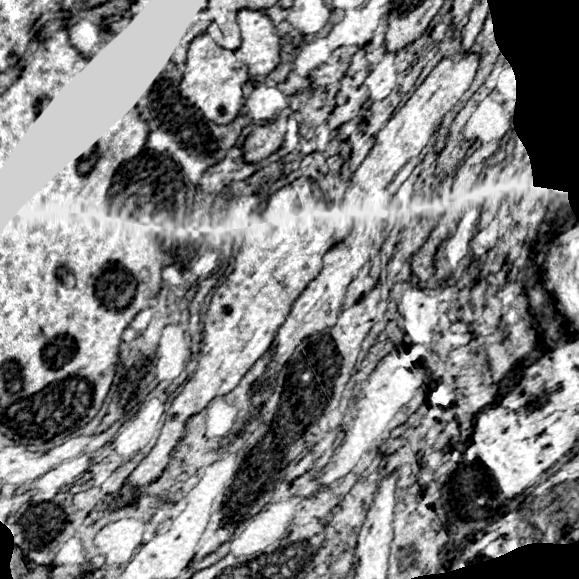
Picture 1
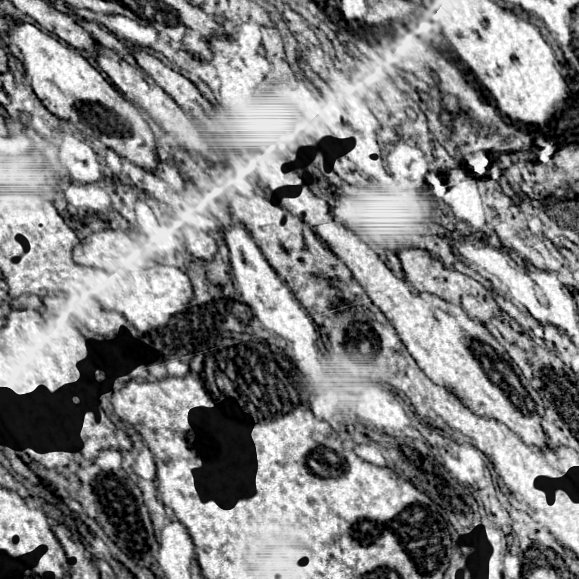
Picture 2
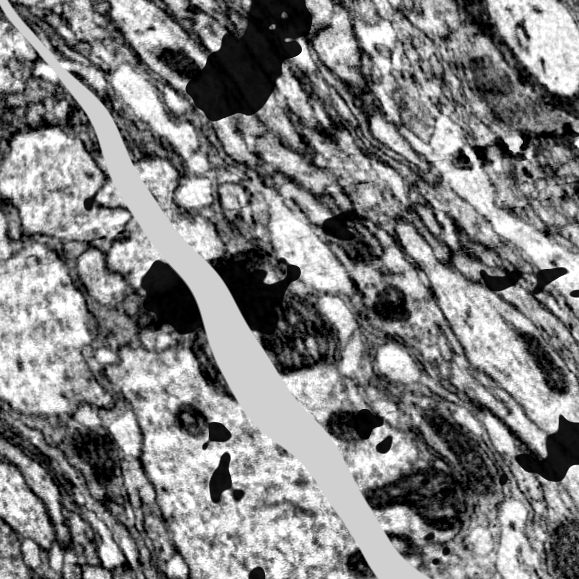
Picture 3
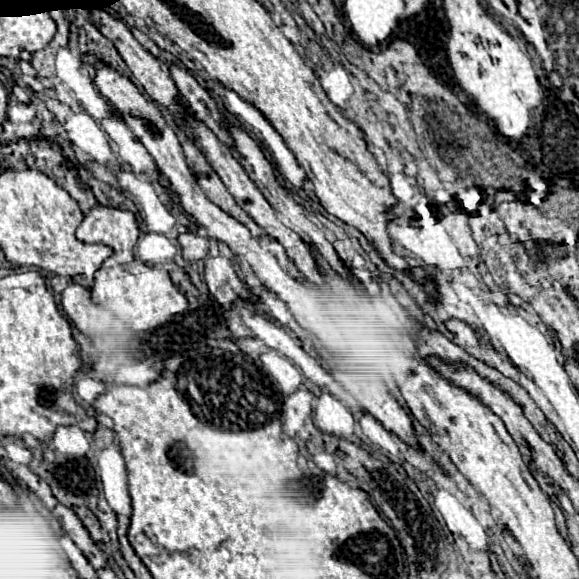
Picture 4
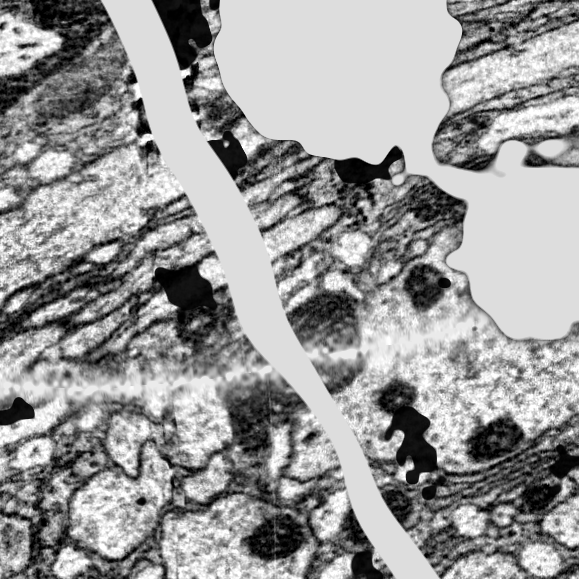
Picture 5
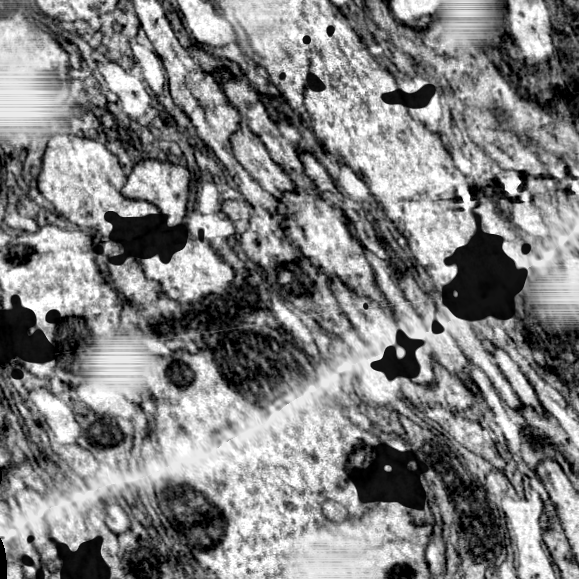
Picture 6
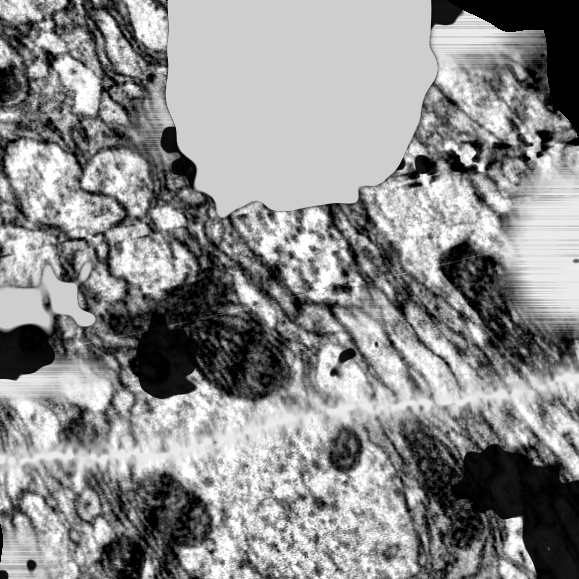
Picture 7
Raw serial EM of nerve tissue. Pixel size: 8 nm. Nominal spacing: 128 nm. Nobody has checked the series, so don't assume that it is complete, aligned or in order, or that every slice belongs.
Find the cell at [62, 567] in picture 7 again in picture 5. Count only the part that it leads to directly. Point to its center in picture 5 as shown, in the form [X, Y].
[480, 575]

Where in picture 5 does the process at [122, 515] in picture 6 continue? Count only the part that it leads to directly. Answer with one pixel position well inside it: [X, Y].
[503, 514]

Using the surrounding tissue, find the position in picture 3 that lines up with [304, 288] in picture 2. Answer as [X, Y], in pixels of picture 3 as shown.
[336, 246]

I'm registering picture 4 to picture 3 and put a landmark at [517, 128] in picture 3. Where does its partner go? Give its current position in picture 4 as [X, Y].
[474, 184]

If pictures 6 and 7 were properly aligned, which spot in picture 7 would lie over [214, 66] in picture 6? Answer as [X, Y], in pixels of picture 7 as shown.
[162, 59]

